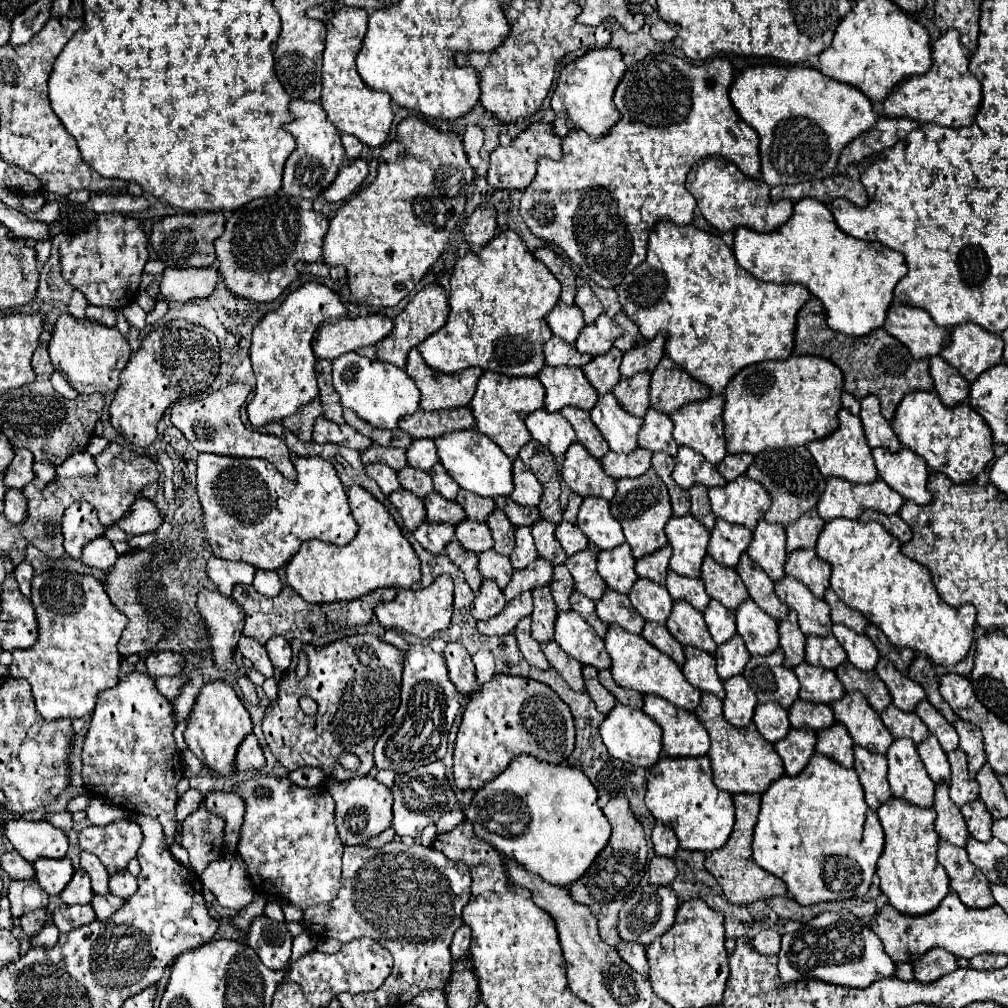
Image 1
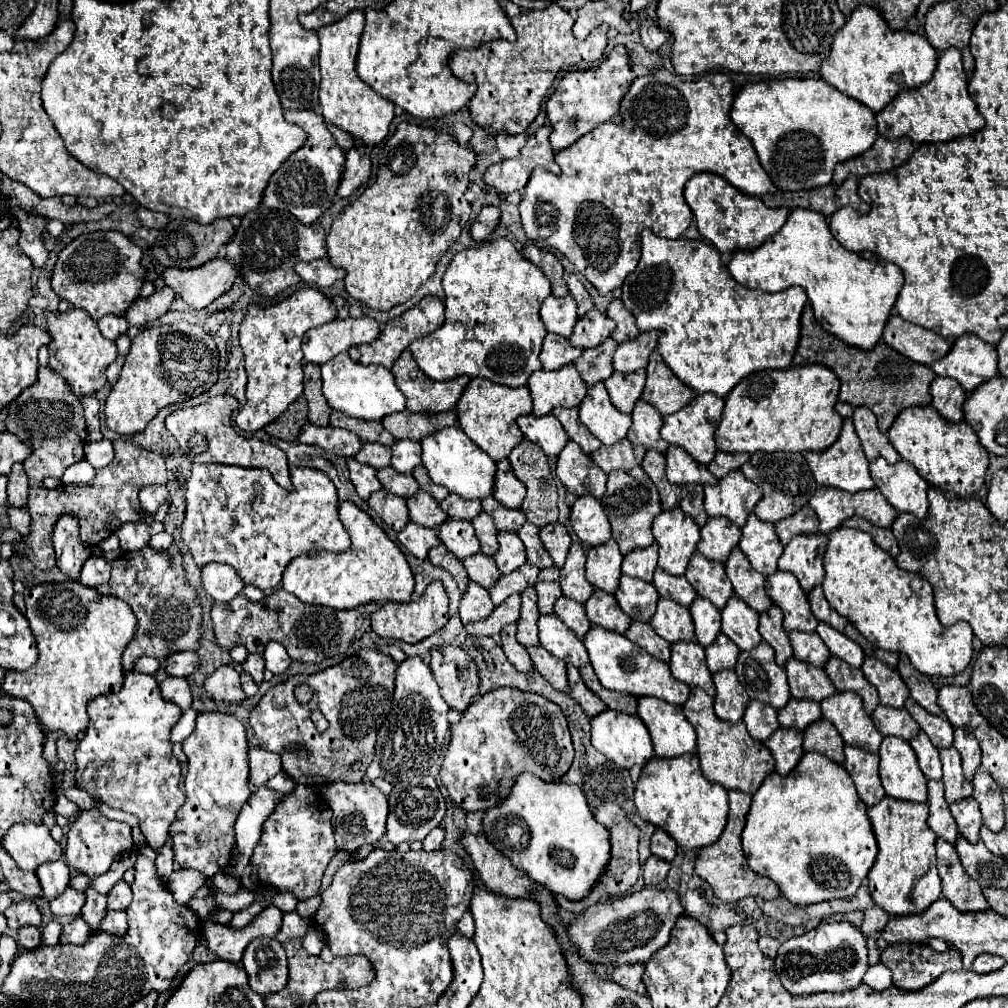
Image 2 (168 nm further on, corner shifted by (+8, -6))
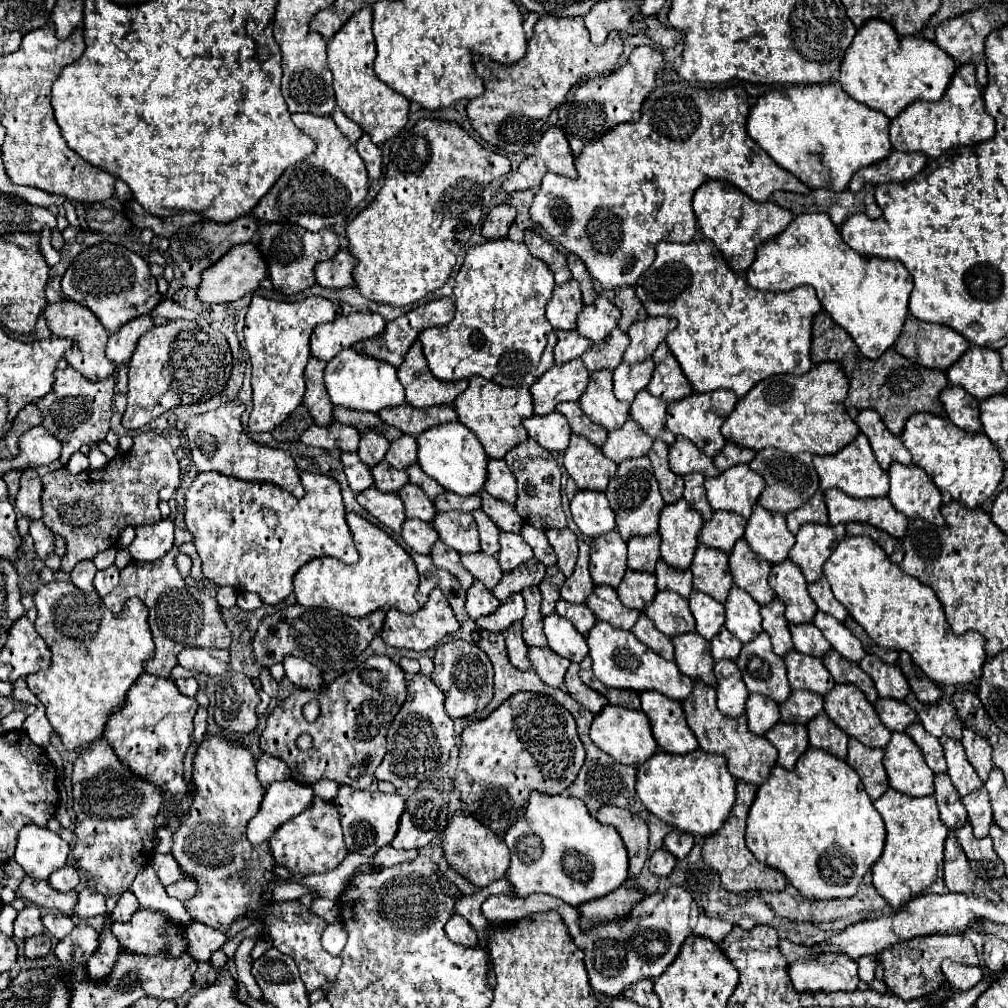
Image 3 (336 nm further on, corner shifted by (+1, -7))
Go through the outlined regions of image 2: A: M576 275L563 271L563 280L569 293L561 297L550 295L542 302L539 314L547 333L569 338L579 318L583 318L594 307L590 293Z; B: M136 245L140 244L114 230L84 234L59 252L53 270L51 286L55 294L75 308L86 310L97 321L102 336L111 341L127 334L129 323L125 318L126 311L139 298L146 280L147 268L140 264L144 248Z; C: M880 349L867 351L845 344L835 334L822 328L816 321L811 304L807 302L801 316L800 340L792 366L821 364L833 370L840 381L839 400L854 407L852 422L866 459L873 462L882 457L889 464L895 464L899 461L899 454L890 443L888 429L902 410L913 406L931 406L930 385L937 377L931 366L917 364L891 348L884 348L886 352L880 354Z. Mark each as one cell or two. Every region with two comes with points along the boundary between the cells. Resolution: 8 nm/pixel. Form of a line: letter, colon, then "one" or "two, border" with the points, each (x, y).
A: two, border (569, 292), (574, 298), (576, 314), (579, 317)
B: two, border (124, 316), (107, 314), (97, 321)
C: two, border (854, 407), (858, 405), (867, 407), (875, 416), (878, 428), (886, 433)

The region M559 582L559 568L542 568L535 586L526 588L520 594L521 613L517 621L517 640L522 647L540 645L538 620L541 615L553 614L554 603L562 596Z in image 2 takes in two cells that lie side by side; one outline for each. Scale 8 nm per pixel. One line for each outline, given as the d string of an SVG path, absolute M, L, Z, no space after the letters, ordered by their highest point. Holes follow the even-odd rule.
M553 565L540 569L534 589L537 593L537 605L540 614L553 614L554 603L563 595L559 582L559 568Z
M526 588L521 592L520 599L521 613L517 621L517 640L527 649L540 645L537 623L541 614L538 610L536 589Z

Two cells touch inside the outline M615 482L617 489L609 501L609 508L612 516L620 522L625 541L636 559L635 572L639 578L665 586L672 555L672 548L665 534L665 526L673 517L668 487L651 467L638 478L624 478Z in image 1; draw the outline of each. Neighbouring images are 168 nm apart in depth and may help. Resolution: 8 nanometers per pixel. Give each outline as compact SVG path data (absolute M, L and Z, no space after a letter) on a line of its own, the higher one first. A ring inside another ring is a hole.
M650 467L638 478L624 478L615 482L617 489L614 497L609 501L609 508L612 516L620 522L625 541L630 546L634 558L639 560L669 545L665 526L673 517L672 505L668 487L658 477L654 468Z
M667 545L664 548L660 548L657 552L639 558L635 564L637 576L655 582L655 584L660 586L665 586L671 555L672 548Z

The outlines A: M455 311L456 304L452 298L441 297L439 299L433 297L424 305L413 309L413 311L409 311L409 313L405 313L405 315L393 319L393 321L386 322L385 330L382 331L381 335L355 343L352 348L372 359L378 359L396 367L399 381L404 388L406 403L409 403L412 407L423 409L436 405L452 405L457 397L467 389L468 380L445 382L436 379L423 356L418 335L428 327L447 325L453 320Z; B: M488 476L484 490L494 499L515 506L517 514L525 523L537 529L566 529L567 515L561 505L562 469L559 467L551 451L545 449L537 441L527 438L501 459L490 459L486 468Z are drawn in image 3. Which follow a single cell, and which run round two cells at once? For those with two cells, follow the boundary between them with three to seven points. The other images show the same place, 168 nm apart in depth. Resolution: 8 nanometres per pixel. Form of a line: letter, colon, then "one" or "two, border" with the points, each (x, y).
A: two, border (417, 340), (410, 346), (397, 368)
B: two, border (501, 458), (516, 481), (517, 498), (514, 505)

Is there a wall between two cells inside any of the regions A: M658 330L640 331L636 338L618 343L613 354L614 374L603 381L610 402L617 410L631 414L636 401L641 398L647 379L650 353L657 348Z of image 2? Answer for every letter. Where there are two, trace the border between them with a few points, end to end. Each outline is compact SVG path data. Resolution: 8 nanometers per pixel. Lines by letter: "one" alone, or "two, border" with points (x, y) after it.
A: two, border (644, 369), (636, 369), (626, 373), (614, 371)

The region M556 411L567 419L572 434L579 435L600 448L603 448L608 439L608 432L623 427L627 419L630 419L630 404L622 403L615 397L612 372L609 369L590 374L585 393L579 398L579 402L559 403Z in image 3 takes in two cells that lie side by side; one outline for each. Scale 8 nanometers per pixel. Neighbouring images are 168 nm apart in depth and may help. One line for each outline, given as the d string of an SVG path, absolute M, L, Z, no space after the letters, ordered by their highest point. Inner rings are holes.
M601 369L590 374L585 393L579 398L583 413L596 425L612 432L630 419L630 404L622 403L614 395L612 372Z
M579 402L559 403L556 411L567 419L572 434L579 435L589 440L593 445L603 448L608 439L608 431L606 431L606 428L590 421L589 417L583 413Z

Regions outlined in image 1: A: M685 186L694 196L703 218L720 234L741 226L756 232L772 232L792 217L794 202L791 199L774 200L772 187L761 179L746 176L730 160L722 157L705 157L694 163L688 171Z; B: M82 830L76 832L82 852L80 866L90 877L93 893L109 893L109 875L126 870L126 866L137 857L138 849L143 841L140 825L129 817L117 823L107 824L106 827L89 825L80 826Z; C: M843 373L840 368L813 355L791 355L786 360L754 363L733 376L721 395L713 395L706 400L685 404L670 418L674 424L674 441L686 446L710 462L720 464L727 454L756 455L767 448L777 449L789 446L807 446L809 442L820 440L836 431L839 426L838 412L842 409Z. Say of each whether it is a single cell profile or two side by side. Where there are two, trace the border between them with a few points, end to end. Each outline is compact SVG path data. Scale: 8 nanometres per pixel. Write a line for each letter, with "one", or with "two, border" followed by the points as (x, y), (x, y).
A: one
B: two, border (82, 851), (93, 853), (109, 874)
C: two, border (722, 394), (724, 401), (721, 418), (727, 453)

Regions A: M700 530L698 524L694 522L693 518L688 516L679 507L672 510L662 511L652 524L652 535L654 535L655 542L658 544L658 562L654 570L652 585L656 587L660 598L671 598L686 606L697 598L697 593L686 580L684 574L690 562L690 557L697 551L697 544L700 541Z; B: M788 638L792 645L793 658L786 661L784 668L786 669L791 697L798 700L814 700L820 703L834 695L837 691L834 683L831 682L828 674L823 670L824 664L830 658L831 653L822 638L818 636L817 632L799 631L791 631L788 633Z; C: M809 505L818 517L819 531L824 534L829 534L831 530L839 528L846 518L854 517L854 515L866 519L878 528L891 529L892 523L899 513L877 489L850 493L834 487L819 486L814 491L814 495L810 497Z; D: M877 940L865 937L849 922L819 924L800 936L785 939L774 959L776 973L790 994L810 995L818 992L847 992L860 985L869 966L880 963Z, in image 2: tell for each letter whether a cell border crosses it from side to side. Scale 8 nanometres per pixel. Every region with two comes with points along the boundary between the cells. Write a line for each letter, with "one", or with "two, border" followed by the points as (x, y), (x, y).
A: two, border (657, 567), (661, 567), (673, 575), (683, 575)
B: two, border (793, 658), (801, 659), (822, 668)
C: one
D: two, border (866, 937), (865, 948), (869, 965)

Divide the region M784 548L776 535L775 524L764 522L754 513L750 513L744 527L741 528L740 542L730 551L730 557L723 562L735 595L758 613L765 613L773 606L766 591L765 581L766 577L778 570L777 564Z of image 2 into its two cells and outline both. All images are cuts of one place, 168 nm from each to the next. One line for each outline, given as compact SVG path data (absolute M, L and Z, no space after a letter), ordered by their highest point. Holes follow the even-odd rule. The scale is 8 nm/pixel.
M750 513L741 528L741 538L737 545L752 568L764 577L778 570L777 564L785 548L776 535L775 524L760 520L754 513Z
M738 545L734 546L730 557L723 563L735 595L758 613L765 613L773 606L765 587L766 577L752 568Z

